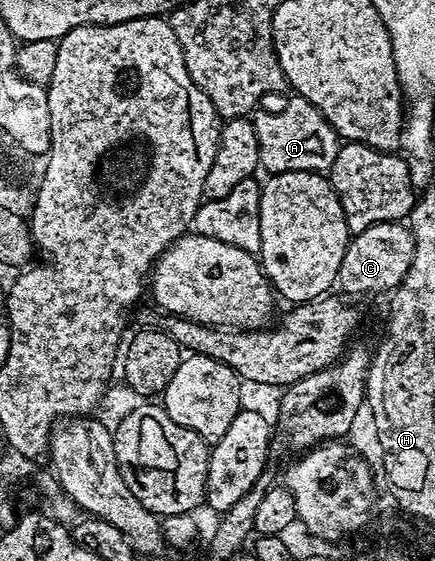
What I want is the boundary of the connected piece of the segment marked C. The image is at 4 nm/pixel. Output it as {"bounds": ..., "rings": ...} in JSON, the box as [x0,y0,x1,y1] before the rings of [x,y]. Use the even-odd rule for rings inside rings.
{"bounds":[337,221,415,294],"rings":[[[384,221],[367,227],[367,231],[352,234],[337,276],[337,285],[342,289],[340,292],[388,294],[397,288],[403,275],[407,275],[407,267],[411,267],[411,255],[415,255],[415,243],[408,224]]]}

